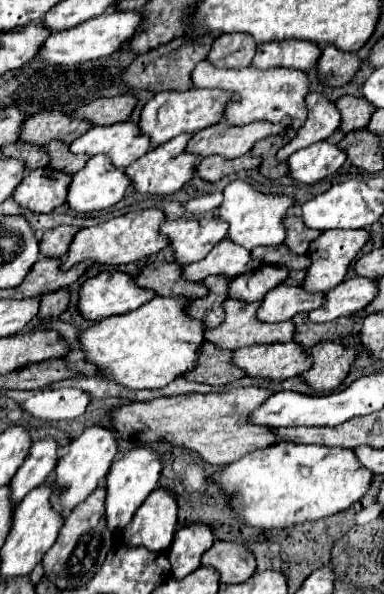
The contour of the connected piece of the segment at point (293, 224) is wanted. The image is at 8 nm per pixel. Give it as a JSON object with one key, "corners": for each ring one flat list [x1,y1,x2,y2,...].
{"corners":[[287,215,287,217,283,219,283,225,285,225,285,231,287,231,287,237,285,237,283,243,285,243,287,249,289,249,291,253,295,253,295,255,303,255,303,253,307,251,307,245,309,245,315,237,319,237,319,233,307,229,307,227,303,225,303,221,301,221,299,215]]}

